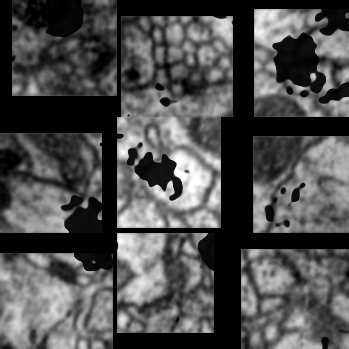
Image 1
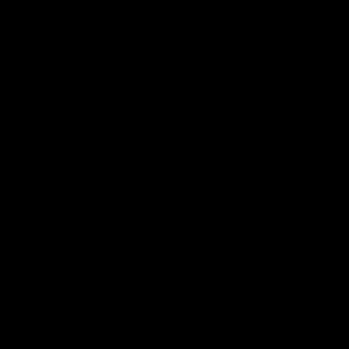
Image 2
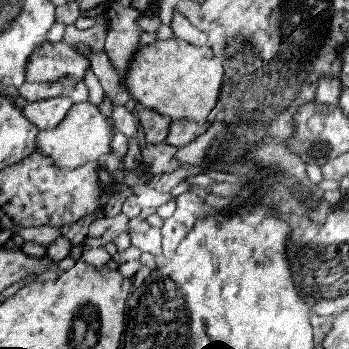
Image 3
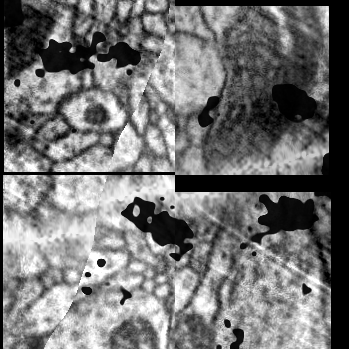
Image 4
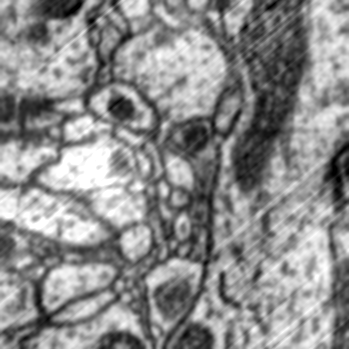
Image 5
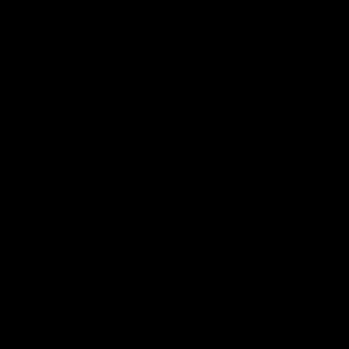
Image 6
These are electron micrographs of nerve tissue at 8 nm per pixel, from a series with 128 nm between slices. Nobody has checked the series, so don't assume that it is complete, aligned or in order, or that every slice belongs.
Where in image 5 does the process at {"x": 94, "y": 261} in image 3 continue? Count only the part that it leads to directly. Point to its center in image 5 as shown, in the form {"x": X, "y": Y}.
{"x": 81, "y": 310}

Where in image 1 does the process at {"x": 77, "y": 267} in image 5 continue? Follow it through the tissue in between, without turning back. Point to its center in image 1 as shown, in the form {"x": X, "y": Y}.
{"x": 344, "y": 45}

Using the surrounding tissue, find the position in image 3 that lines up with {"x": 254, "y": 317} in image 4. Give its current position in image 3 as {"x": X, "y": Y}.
{"x": 232, "y": 279}

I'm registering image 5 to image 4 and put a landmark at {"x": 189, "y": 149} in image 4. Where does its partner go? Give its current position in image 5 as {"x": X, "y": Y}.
{"x": 211, "y": 158}

